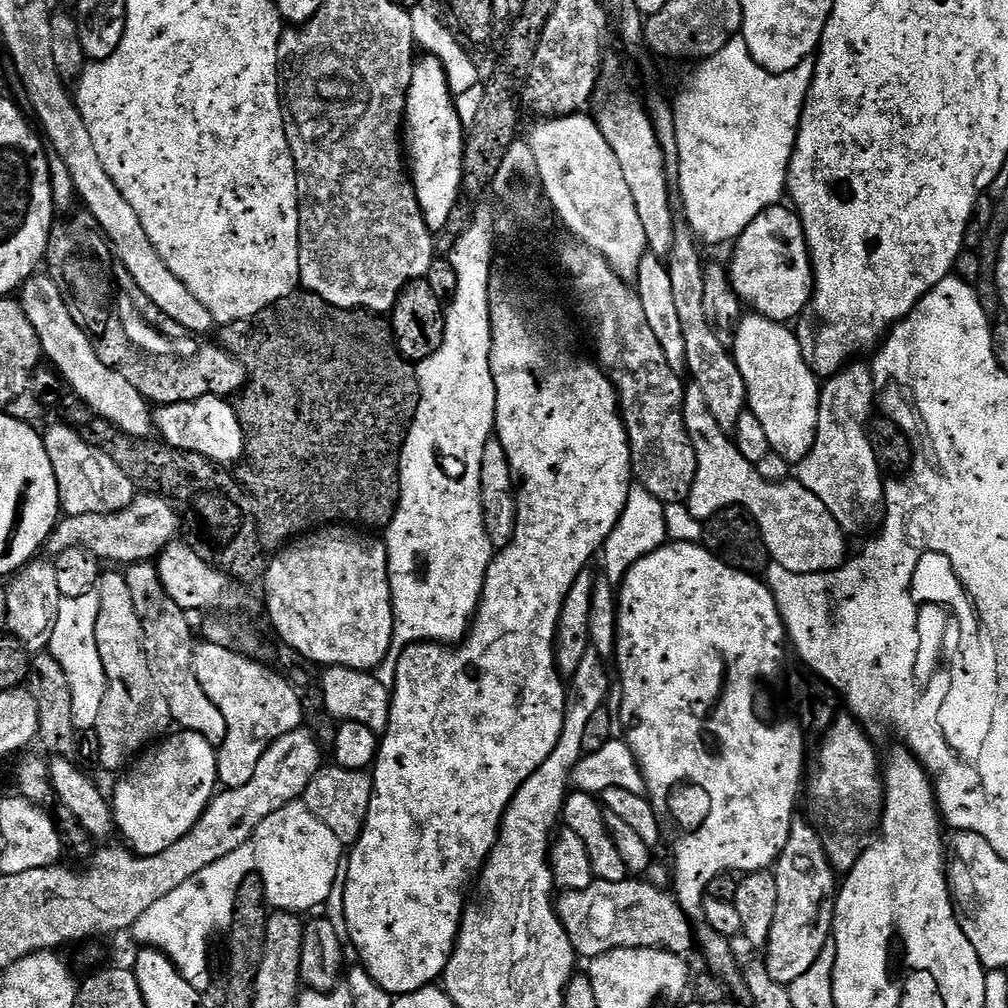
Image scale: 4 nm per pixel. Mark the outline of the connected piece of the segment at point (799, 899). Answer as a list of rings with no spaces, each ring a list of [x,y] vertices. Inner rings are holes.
[[[793,819],[790,838],[782,850],[780,859],[774,865],[774,875],[778,882],[778,910],[774,916],[774,926],[770,932],[766,955],[768,955],[768,976],[772,984],[791,986],[795,980],[802,978],[814,962],[818,962],[818,954],[830,942],[832,934],[832,915],[836,913],[836,893],[838,891],[838,876],[833,871],[828,860],[828,854],[823,848],[821,829],[811,819]]]

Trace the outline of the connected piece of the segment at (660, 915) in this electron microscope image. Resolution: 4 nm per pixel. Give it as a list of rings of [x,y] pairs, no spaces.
[[[596,878],[590,886],[565,891],[564,897],[555,901],[555,910],[577,957],[595,958],[615,948],[663,948],[681,954],[691,950],[694,924],[680,909],[673,893],[640,880],[643,879],[612,882],[609,878]]]

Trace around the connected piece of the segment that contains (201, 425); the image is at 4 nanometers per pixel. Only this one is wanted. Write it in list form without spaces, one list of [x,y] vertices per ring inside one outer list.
[[[209,395],[192,403],[161,405],[153,413],[153,425],[157,433],[162,434],[163,443],[167,447],[177,448],[178,451],[191,450],[194,454],[205,456],[216,466],[232,466],[245,459],[246,449],[244,426],[240,422],[237,409],[228,404],[227,399]]]

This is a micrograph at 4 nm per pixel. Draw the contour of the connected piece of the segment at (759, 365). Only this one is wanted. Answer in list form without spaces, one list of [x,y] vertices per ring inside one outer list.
[[[759,314],[745,315],[736,326],[736,341],[730,351],[746,382],[748,408],[762,422],[772,451],[796,466],[816,441],[822,384],[804,361],[795,331],[778,321]]]

